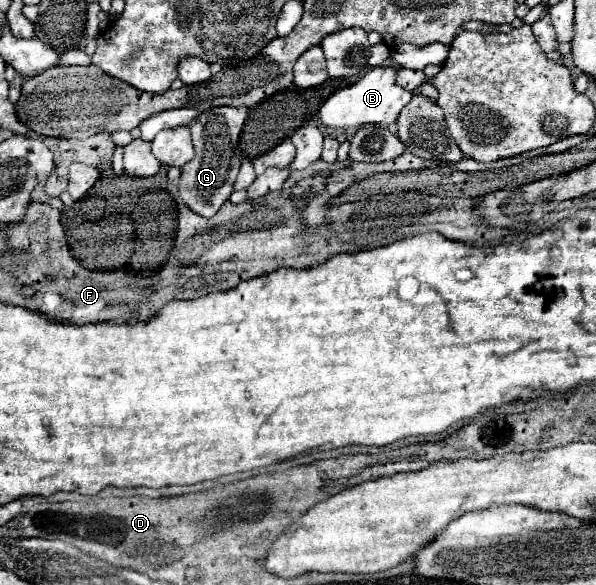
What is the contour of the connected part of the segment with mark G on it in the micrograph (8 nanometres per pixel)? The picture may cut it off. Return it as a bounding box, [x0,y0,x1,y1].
[178,106,248,218]

